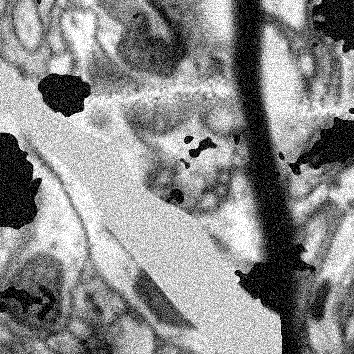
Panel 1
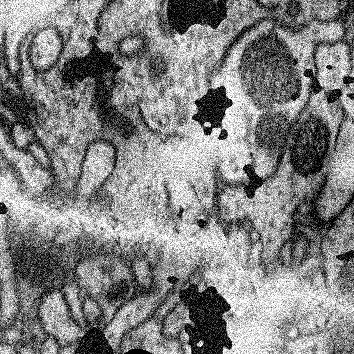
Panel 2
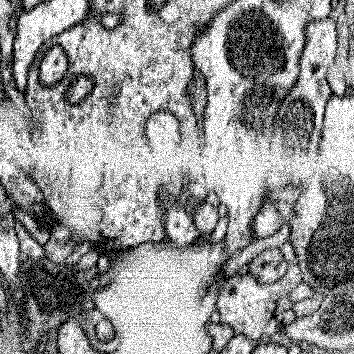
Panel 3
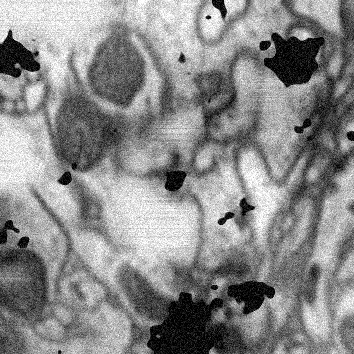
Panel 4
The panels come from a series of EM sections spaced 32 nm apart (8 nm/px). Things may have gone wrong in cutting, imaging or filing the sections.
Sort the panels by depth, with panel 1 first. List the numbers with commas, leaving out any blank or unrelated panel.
1, 4, 2, 3

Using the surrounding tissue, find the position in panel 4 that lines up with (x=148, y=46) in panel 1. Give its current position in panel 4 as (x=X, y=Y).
(x=115, y=72)

